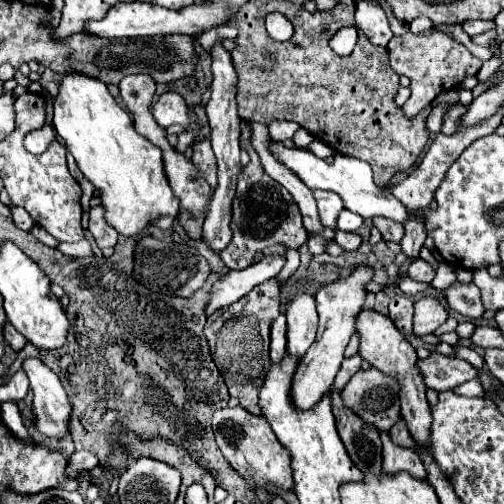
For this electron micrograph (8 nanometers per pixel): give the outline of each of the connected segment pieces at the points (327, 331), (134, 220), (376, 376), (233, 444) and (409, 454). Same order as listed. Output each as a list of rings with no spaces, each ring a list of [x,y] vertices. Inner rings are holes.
[[[363,263],[357,265],[351,275],[347,277],[339,277],[337,281],[321,287],[315,295],[317,299],[317,313],[319,313],[319,331],[317,331],[317,339],[315,343],[309,347],[309,351],[305,353],[305,357],[301,359],[297,373],[293,377],[293,403],[299,409],[309,409],[313,407],[333,385],[333,379],[341,367],[343,361],[343,351],[349,343],[349,337],[355,333],[355,321],[357,321],[357,313],[363,309],[365,303],[365,295],[367,295],[367,283],[373,281],[373,267]]]
[[[77,71],[65,73],[59,83],[59,95],[55,97],[53,125],[57,129],[57,135],[63,139],[65,147],[75,157],[81,173],[101,191],[101,205],[105,207],[105,219],[121,235],[131,237],[141,233],[155,217],[177,215],[179,201],[177,197],[173,197],[173,191],[167,183],[163,161],[161,161],[161,149],[151,145],[151,141],[147,141],[143,135],[135,131],[129,113],[113,99],[113,95],[109,93],[103,81],[97,81],[95,77],[85,77],[85,73],[77,73]]]
[[[361,369],[357,371],[349,383],[345,385],[345,391],[341,393],[343,395],[343,401],[347,407],[351,407],[363,421],[375,425],[379,431],[389,431],[399,419],[401,419],[401,403],[399,403],[399,383],[395,381],[395,377],[391,375],[385,375],[381,373],[379,369]]]
[[[241,405],[237,407],[225,407],[217,409],[213,415],[213,431],[217,437],[217,445],[223,451],[225,459],[231,463],[231,467],[251,481],[253,485],[263,487],[265,483],[277,483],[285,489],[293,487],[293,477],[291,477],[291,459],[289,453],[281,447],[277,441],[275,433],[271,431],[269,423],[261,415],[253,415]]]
[[[381,433],[383,441],[383,471],[385,473],[397,473],[397,471],[409,471],[413,477],[425,479],[425,467],[417,453],[413,449],[401,449],[401,445],[393,445],[393,439],[389,433]]]

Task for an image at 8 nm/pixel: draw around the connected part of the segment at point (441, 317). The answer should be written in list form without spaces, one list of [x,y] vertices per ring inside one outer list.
[[[419,299],[415,303],[415,319],[413,319],[413,335],[425,337],[435,333],[439,325],[443,325],[447,319],[447,311],[441,307],[437,299]]]

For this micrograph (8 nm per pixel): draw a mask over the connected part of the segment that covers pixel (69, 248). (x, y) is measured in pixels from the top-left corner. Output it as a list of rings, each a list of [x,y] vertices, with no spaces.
[[[83,239],[83,241],[77,241],[77,243],[59,243],[57,249],[65,255],[73,255],[73,257],[91,257],[93,255],[93,249],[91,249],[91,243]]]

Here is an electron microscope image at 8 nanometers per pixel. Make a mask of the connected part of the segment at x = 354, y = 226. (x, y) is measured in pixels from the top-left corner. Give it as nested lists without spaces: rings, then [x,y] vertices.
[[[345,209],[345,211],[341,211],[339,225],[337,225],[339,229],[343,229],[343,231],[357,231],[361,225],[363,225],[361,215],[357,215],[357,213],[349,213],[347,209]]]

